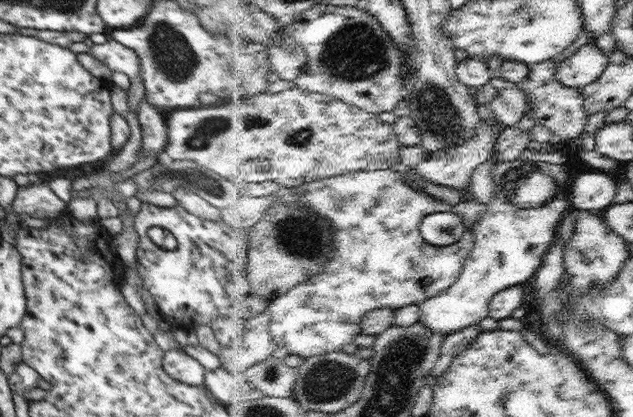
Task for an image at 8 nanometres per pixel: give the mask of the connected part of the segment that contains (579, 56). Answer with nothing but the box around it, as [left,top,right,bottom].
[557,41,611,89]

